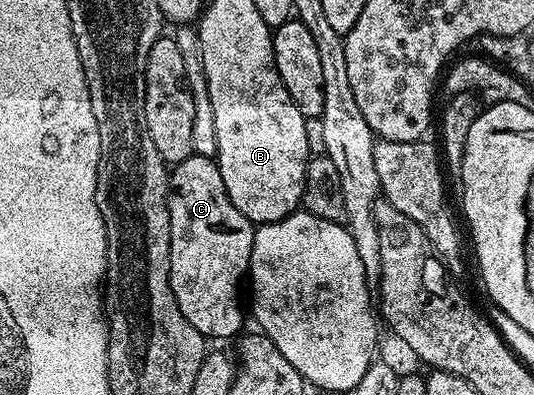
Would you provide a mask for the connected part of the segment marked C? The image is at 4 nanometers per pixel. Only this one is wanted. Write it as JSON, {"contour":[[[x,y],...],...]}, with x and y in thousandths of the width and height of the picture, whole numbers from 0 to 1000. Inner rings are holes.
{"contour":[[[367,390],[318,425],[313,516],[320,582],[324,752],[346,813],[354,813],[354,823],[361,823],[361,833],[369,833],[369,843],[376,843],[382,858],[438,861],[457,835],[455,787],[448,780],[448,724],[453,716],[457,724],[470,681],[479,567],[466,562],[459,539],[451,539],[451,529],[444,529],[444,519],[429,509],[429,489],[421,489],[421,458],[414,458],[408,410]]]}

